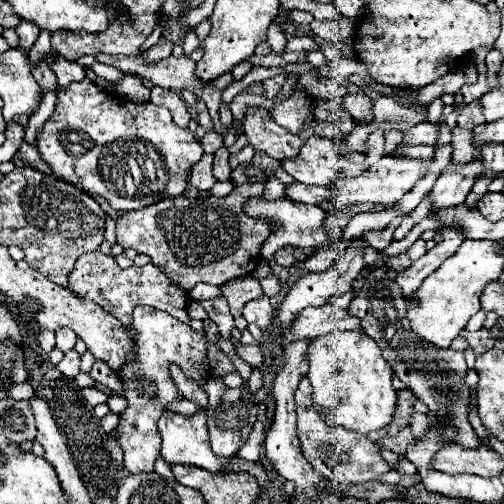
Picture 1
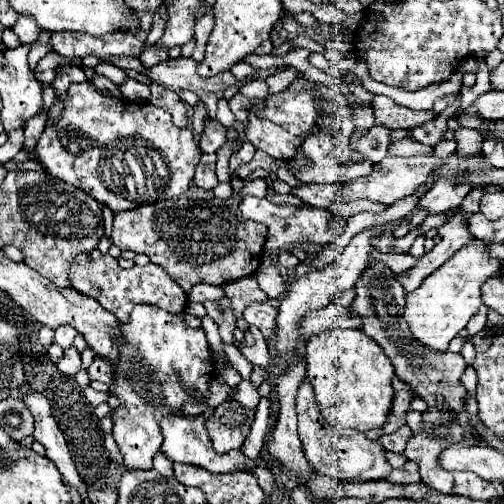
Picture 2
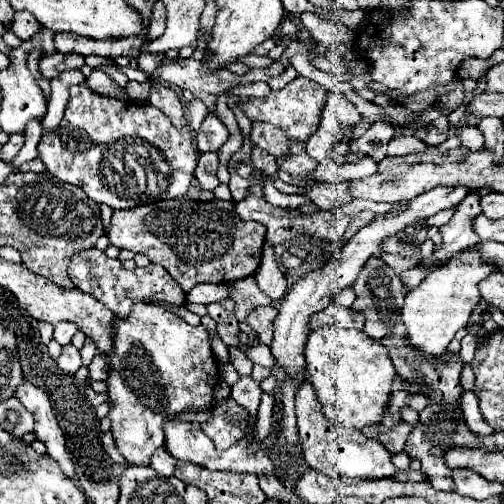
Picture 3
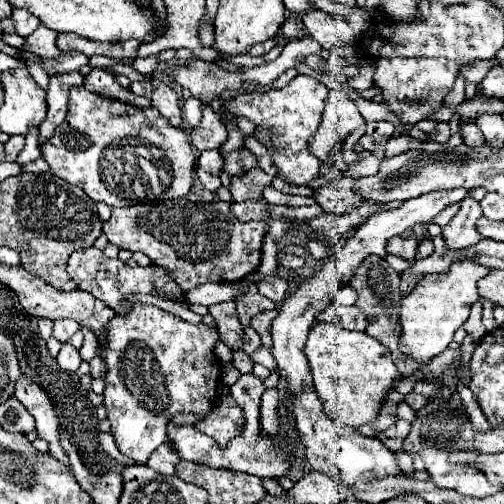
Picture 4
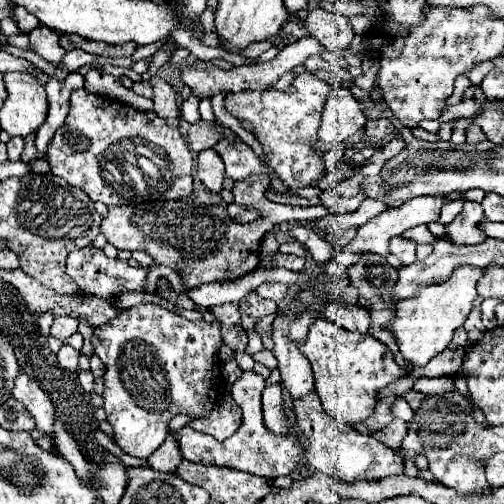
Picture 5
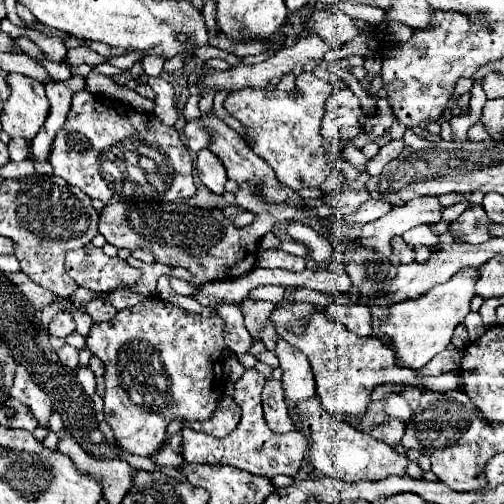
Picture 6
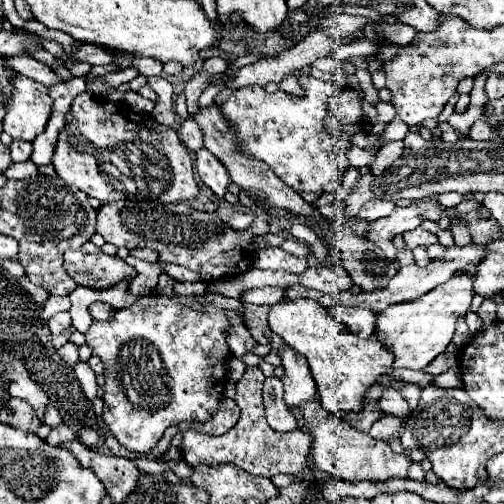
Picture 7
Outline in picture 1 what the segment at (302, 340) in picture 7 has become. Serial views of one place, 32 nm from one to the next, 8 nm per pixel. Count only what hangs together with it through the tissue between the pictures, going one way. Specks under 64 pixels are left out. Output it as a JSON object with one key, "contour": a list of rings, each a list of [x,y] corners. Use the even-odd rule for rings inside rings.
{"contour":[[[346,330],[346,332],[332,332],[326,336],[312,338],[306,358],[310,366],[306,378],[312,384],[314,406],[326,424],[356,430],[360,434],[368,434],[370,430],[384,428],[392,420],[394,404],[396,404],[396,390],[392,388],[394,372],[390,364],[386,362],[386,358],[382,356],[380,346],[372,338],[368,338],[364,332]]]}

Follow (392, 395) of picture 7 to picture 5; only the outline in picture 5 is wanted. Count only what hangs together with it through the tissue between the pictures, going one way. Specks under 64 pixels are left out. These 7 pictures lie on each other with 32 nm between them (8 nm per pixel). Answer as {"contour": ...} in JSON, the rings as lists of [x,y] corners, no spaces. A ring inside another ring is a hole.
{"contour":[[[396,396],[396,398],[392,400],[392,404],[390,404],[390,414],[392,414],[394,418],[402,418],[402,420],[410,422],[412,416],[414,416],[414,410],[408,406],[408,402],[406,402],[402,396]]]}

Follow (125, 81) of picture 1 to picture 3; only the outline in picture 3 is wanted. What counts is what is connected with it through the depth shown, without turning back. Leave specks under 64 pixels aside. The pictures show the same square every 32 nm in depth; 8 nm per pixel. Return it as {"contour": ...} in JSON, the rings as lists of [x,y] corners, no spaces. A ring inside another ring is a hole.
{"contour":[[[128,82],[126,92],[132,98],[144,98],[144,100],[148,100],[148,96],[150,96],[150,82],[144,82],[144,84],[140,84],[140,82]]]}

